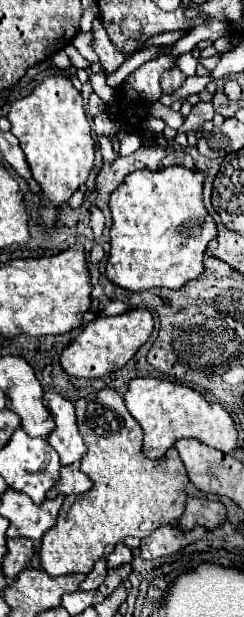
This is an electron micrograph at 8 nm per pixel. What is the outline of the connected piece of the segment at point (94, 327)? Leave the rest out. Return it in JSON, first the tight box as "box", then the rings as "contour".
{"box":[60,309,154,377],"contour":[[[130,309],[116,317],[98,317],[90,321],[84,331],[62,351],[60,363],[70,377],[104,377],[120,367],[124,367],[134,353],[148,341],[154,329],[154,319],[148,309]]]}

